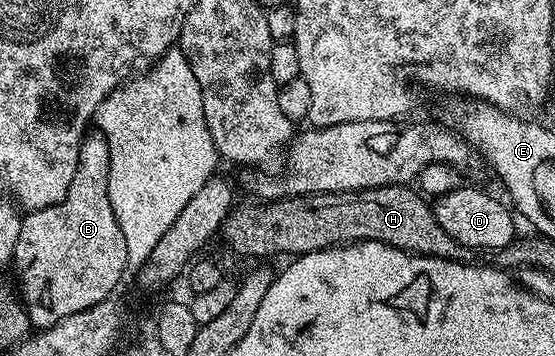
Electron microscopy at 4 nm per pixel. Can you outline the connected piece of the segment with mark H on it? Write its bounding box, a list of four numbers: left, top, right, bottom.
[222,184,470,261]

